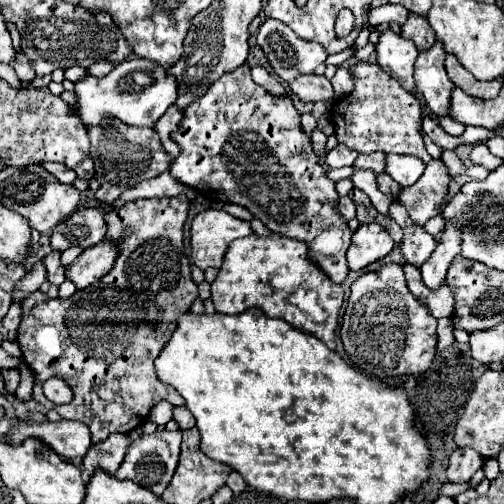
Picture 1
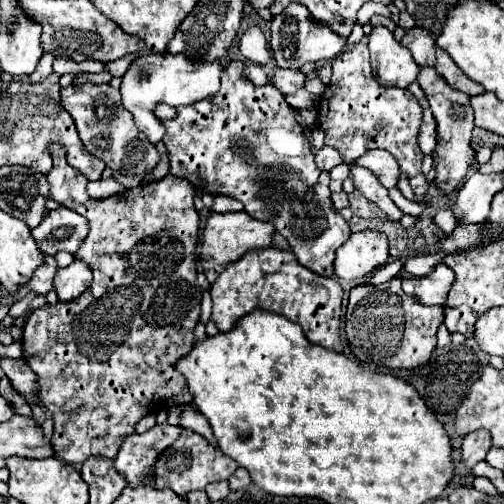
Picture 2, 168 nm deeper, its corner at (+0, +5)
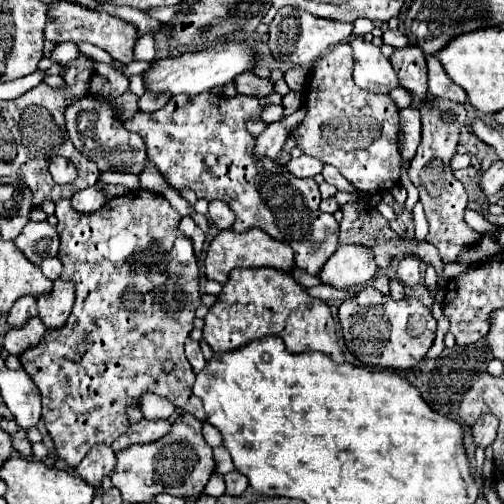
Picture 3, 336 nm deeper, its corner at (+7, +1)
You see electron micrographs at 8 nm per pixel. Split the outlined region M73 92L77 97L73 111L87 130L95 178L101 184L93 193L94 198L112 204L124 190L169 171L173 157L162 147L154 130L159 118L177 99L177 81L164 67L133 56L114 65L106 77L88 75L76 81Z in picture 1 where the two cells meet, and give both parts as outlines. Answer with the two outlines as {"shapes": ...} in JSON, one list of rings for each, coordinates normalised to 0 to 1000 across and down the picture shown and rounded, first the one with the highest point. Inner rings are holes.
{"shapes":[[[[264,111],[226,129],[210,153],[175,149],[151,161],[145,183],[153,192],[147,226],[169,252],[204,248],[216,236],[238,236],[246,246],[306,256],[333,212],[349,204],[351,161],[317,127]]],[[[216,236],[204,248],[183,248],[169,252],[169,258],[179,278],[179,312],[188,331],[188,353],[200,365],[185,391],[200,401],[222,405],[246,377],[308,353],[321,339],[335,339],[343,312],[321,292],[306,256],[246,246],[238,236]]]]}

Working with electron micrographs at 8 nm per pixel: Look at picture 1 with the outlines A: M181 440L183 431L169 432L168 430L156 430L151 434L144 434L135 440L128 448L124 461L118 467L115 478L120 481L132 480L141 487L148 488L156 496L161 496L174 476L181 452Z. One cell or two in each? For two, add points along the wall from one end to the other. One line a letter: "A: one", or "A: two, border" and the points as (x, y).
A: one

